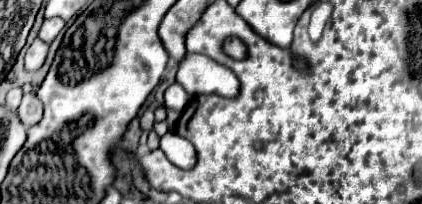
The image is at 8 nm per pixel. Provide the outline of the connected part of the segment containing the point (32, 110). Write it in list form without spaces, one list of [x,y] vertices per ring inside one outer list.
[[[27,92],[23,96],[23,102],[21,102],[21,106],[19,106],[17,112],[19,112],[21,124],[25,128],[29,128],[29,126],[33,126],[33,124],[37,124],[41,120],[41,116],[43,116],[43,104],[39,104],[39,98],[35,96],[35,92]]]

